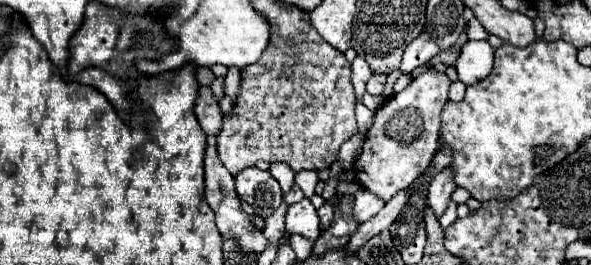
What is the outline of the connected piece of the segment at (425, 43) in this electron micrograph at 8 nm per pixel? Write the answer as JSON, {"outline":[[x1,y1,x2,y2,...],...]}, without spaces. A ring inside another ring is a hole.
{"outline":[[420,34,414,42,410,42,404,50,404,56,402,56,402,64,400,64,400,70,402,74,410,74,414,68,430,62,436,54,440,52,440,48,436,46,434,40,430,40,430,36,424,36]]}

